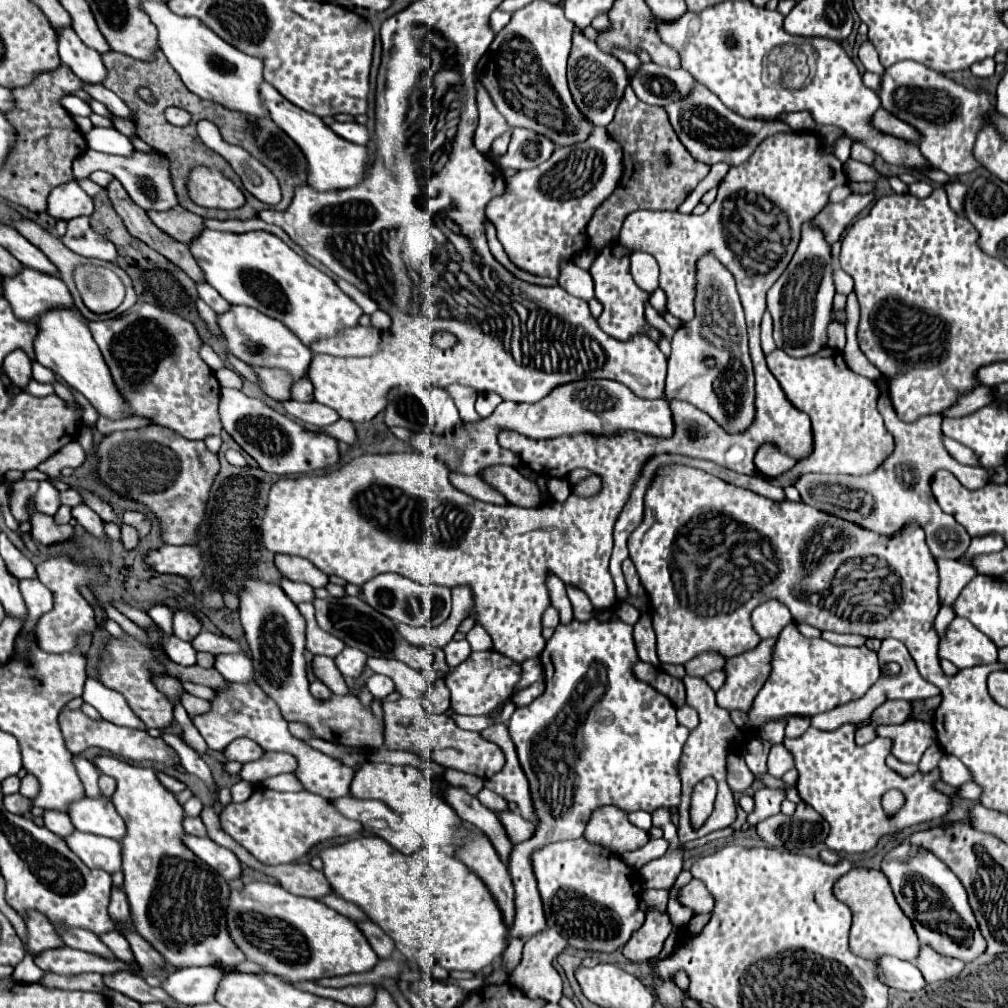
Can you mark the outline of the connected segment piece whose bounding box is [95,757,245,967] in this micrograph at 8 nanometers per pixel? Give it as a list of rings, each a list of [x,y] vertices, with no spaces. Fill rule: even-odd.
[[[97,757],[95,765],[101,769],[101,773],[117,779],[117,791],[113,793],[111,801],[127,825],[127,835],[123,839],[123,873],[125,873],[123,889],[131,905],[131,919],[135,931],[153,949],[157,949],[163,955],[163,959],[173,967],[243,963],[245,953],[237,949],[237,945],[233,943],[227,931],[225,907],[229,905],[229,895],[231,895],[229,885],[207,863],[201,863],[201,859],[197,859],[197,855],[193,855],[193,851],[189,851],[185,843],[181,843],[181,835],[185,835],[183,829],[185,813],[183,807],[177,803],[175,795],[159,783],[155,771],[149,767],[133,767],[115,757]],[[143,859],[151,861],[149,869],[141,865]]]

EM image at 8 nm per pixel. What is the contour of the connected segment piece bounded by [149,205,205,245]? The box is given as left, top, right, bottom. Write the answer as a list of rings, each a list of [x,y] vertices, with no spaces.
[[[177,205],[175,209],[163,211],[163,213],[149,211],[149,217],[161,231],[165,231],[167,235],[171,235],[173,239],[177,239],[185,245],[195,241],[201,235],[201,231],[205,229],[205,219],[187,211],[181,205]]]

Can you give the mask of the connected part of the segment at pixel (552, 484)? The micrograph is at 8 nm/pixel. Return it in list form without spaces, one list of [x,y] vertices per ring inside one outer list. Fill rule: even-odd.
[[[553,477],[553,479],[549,479],[549,481],[547,481],[547,489],[549,489],[551,497],[553,497],[555,501],[559,501],[559,503],[565,503],[565,501],[567,501],[567,497],[571,495],[567,479],[559,479],[559,477]]]

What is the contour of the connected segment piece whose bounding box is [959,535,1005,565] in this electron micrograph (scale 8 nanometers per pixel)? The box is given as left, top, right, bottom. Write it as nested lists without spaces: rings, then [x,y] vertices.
[[[987,535],[987,537],[977,537],[977,539],[971,539],[971,545],[969,549],[965,551],[963,557],[959,557],[959,563],[965,563],[965,565],[971,565],[971,561],[977,557],[977,555],[989,555],[989,553],[995,553],[995,551],[1001,551],[1005,549],[1005,541],[997,535]]]

